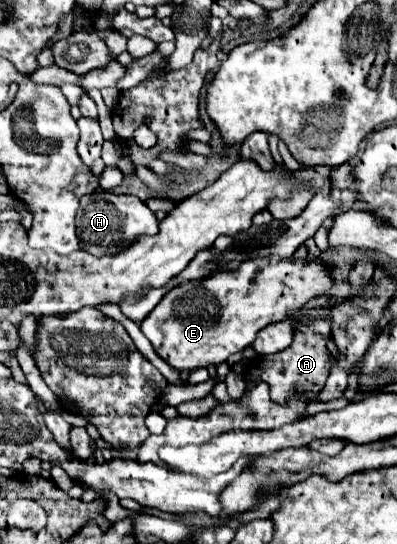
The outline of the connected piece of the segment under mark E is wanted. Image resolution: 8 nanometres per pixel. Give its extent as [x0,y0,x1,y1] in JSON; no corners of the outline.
[140,259,332,371]

